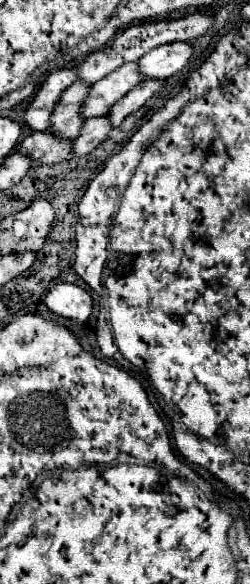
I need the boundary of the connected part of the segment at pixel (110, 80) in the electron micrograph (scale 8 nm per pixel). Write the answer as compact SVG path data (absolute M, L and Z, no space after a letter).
M125 63L115 69L111 75L105 75L97 83L89 87L87 97L81 103L83 119L107 115L111 103L119 101L131 87L137 87L143 79L139 79L139 71L135 71L135 63Z

